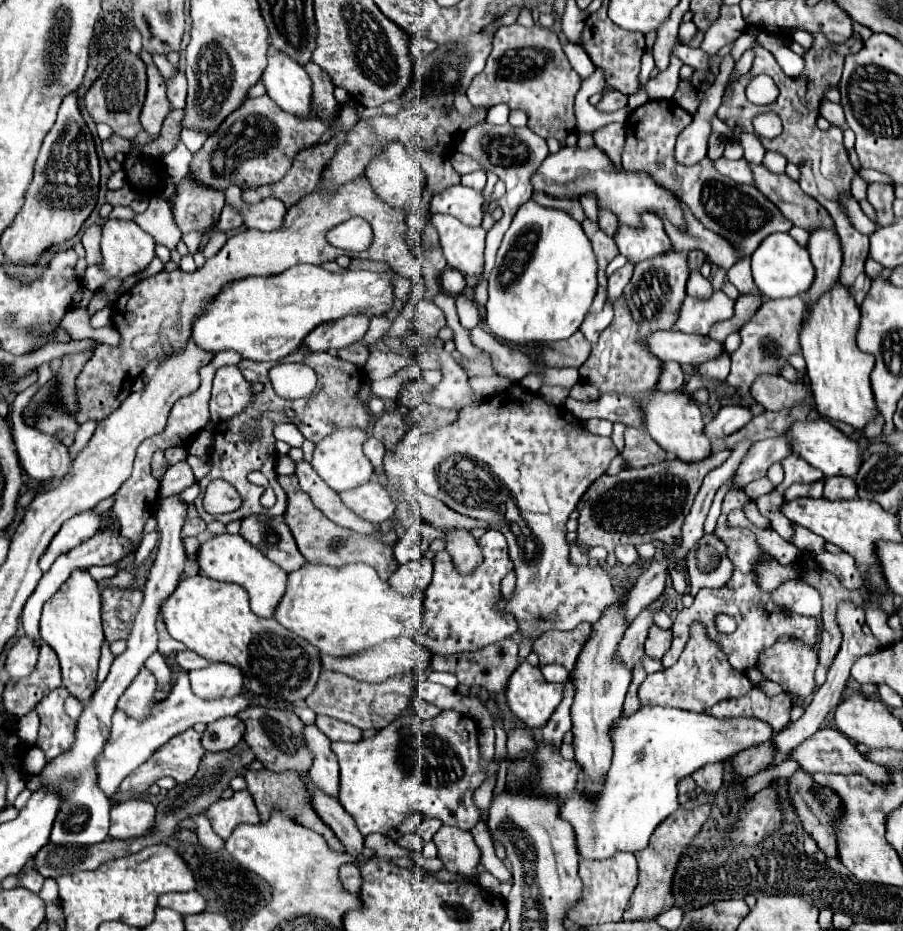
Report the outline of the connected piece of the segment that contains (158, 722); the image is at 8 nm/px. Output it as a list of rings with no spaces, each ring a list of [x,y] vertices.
[[[183,670],[179,674],[169,698],[155,704],[155,708],[153,708],[153,712],[147,720],[133,720],[124,712],[115,710],[112,716],[111,738],[105,744],[103,754],[99,756],[99,766],[97,766],[101,790],[107,796],[111,796],[127,774],[131,774],[137,766],[141,766],[155,750],[159,750],[169,738],[177,736],[179,732],[195,726],[197,722],[209,724],[209,722],[215,722],[223,716],[235,716],[237,712],[245,710],[251,704],[253,704],[251,694],[247,694],[247,696],[239,694],[239,696],[233,696],[233,698],[219,698],[219,700],[203,700],[203,698],[199,698],[191,692],[187,672]]]

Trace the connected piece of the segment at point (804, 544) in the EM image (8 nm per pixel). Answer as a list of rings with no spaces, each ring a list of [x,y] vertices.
[[[795,524],[795,536],[791,538],[791,542],[799,550],[809,550],[809,552],[815,552],[815,554],[825,552],[825,540],[821,536],[817,536],[817,534],[813,534],[813,532],[797,526],[797,524]]]

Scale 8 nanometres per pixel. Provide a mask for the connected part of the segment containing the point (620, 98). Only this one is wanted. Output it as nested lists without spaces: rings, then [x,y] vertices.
[[[607,90],[601,98],[601,102],[597,104],[597,108],[603,112],[613,112],[613,110],[619,110],[623,106],[627,106],[627,96],[617,92],[617,90]]]

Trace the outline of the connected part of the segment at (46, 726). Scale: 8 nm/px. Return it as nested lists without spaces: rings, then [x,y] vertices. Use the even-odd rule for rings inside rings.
[[[61,686],[61,688],[55,688],[49,696],[45,696],[37,704],[37,712],[41,720],[37,746],[45,752],[47,760],[65,752],[73,742],[75,720],[71,720],[63,710],[63,702],[67,696],[69,696],[67,688]]]

